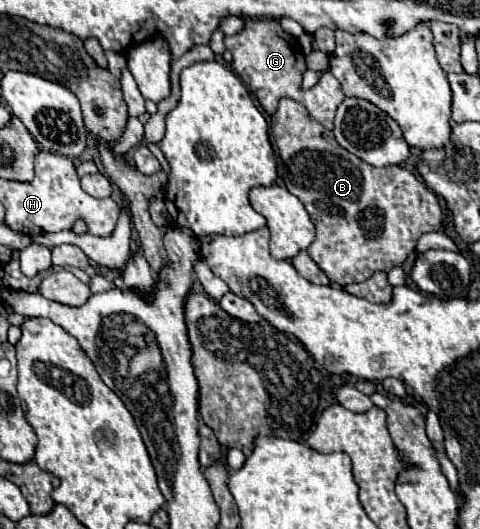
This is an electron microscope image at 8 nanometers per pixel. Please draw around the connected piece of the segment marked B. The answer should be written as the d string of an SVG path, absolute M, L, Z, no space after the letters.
M283 98L279 102L277 112L271 116L271 132L275 136L275 144L279 148L279 156L289 170L287 190L295 194L309 212L317 236L315 242L309 246L307 254L311 260L327 274L327 278L339 286L365 282L377 270L389 272L391 268L403 264L415 254L415 242L425 232L435 232L443 224L443 212L435 198L435 194L419 182L407 168L403 166L383 166L375 168L355 154L341 148L331 130L323 128L315 122L307 108L295 100Z

